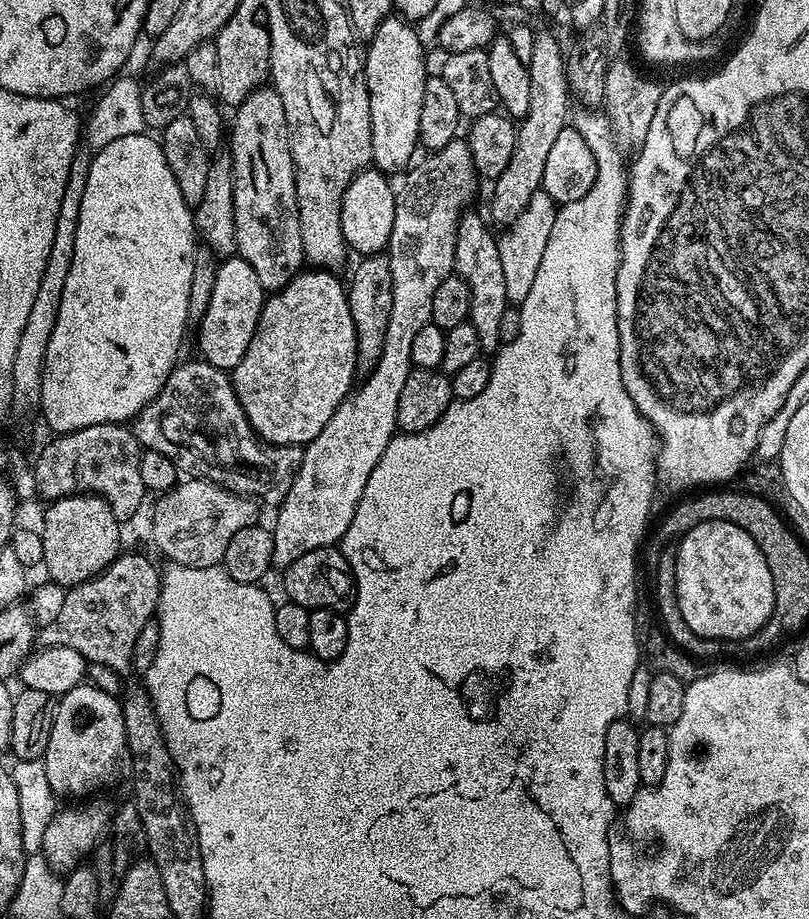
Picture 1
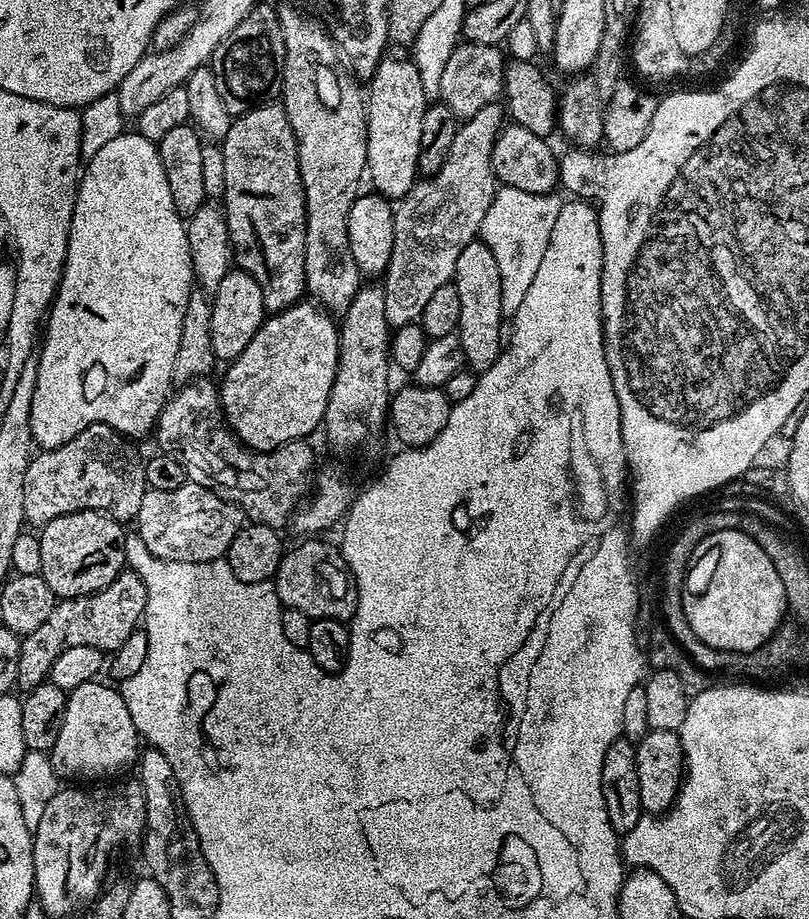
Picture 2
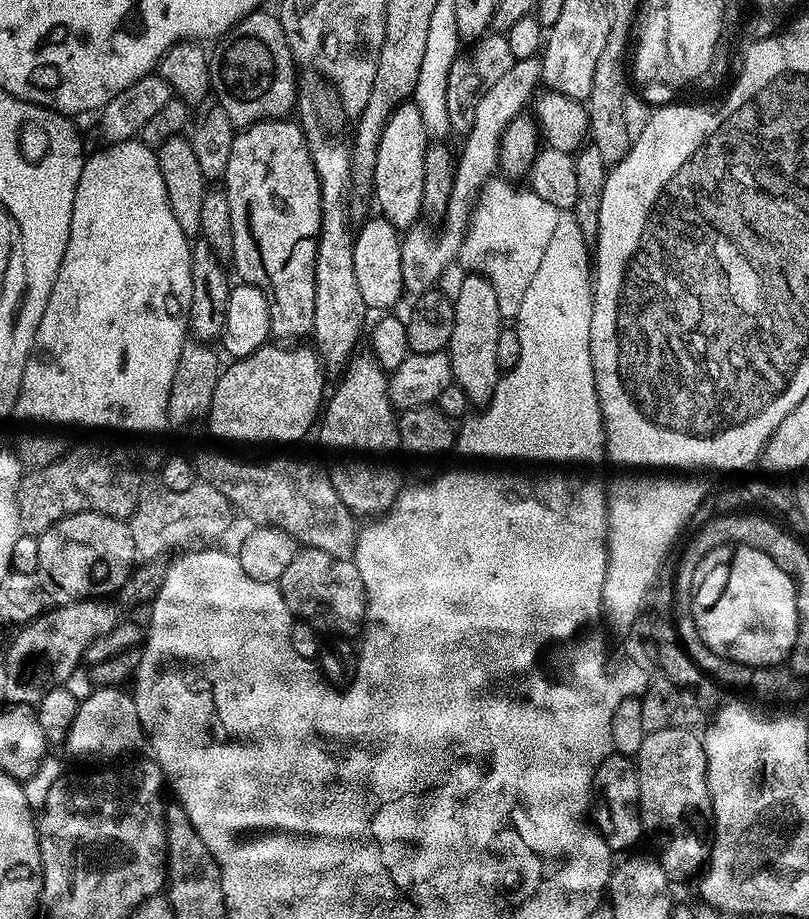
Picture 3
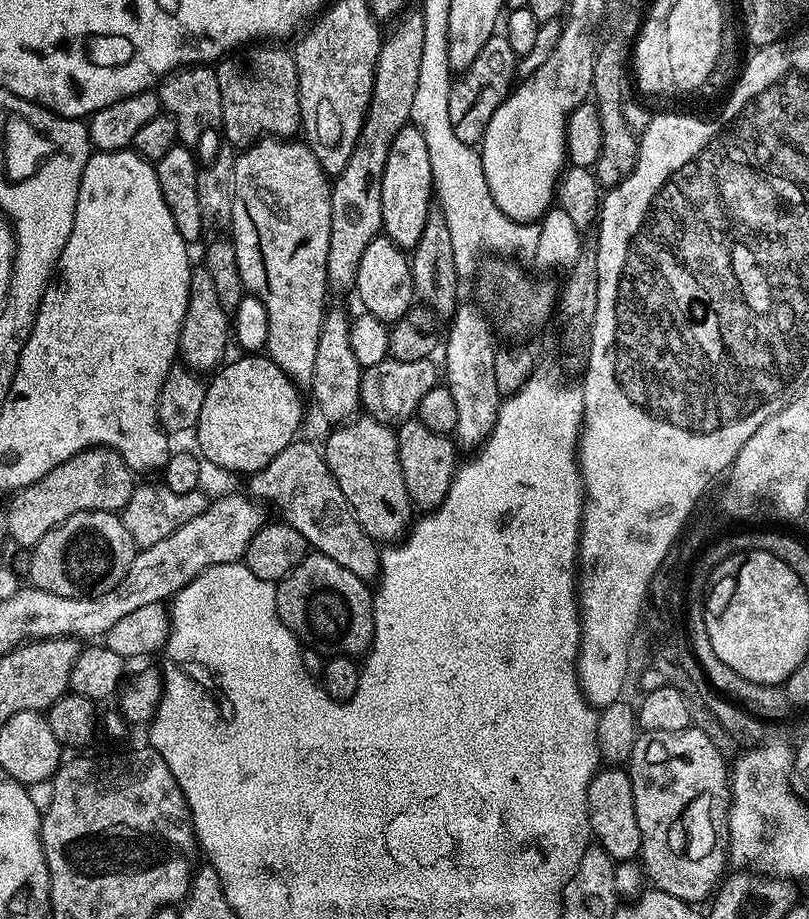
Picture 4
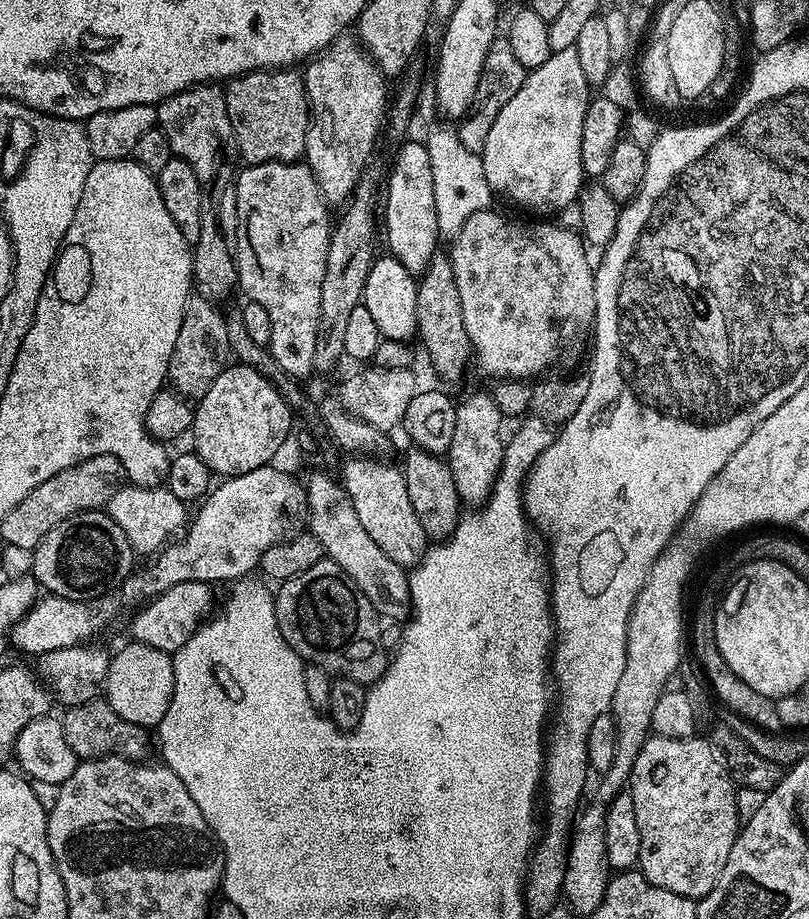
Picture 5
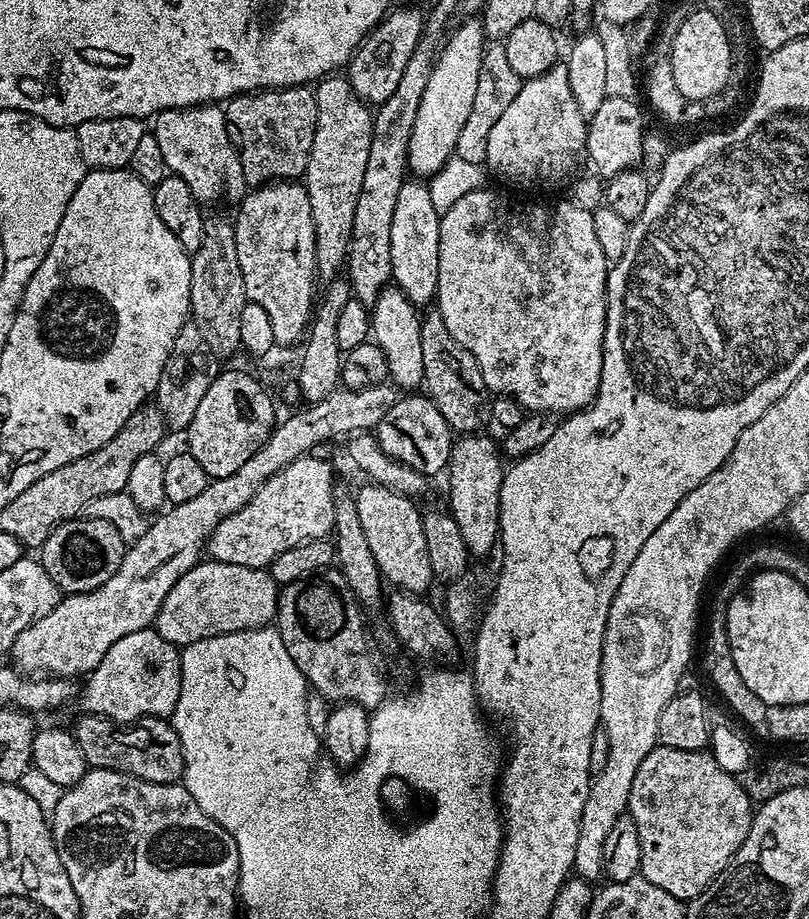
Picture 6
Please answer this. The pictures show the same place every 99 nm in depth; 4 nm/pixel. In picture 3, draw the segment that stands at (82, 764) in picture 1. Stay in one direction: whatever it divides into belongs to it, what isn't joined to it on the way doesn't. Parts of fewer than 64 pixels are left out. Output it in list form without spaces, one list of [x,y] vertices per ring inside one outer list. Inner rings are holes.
[[[123,687],[91,689],[88,697],[80,700],[78,710],[74,714],[74,722],[70,722],[66,748],[76,756],[120,756],[131,748],[136,748],[144,740],[144,729],[138,722],[138,710],[134,706],[131,695]]]

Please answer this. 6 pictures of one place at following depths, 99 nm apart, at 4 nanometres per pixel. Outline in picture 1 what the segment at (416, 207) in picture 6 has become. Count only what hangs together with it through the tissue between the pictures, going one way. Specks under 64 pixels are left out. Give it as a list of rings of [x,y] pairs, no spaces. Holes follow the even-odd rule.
[[[389,14],[376,27],[367,44],[368,52],[366,48],[362,59],[370,98],[372,164],[385,174],[400,174],[413,163],[412,155],[418,152],[420,143],[418,117],[422,115],[422,94],[430,75],[430,69],[424,65],[426,46],[418,38],[415,27],[396,14]]]

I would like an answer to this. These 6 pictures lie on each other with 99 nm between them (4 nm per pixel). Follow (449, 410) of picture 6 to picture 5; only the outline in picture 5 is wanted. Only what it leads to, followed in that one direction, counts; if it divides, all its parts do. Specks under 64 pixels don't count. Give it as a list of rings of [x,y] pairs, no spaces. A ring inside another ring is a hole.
[[[438,250],[430,258],[430,266],[419,277],[418,290],[418,340],[428,347],[428,360],[432,368],[448,384],[456,384],[464,376],[464,367],[470,362],[472,343],[462,322],[462,300],[458,298],[458,284],[454,282],[452,257],[447,251]]]

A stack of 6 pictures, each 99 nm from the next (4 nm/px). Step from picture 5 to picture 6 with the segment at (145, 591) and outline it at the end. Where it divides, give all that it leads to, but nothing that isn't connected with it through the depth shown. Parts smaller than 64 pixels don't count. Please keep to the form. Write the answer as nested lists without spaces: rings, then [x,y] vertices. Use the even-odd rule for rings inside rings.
[[[305,455],[286,465],[262,485],[246,505],[218,525],[207,542],[207,555],[226,564],[267,569],[278,554],[291,548],[299,548],[305,542],[320,542],[327,532],[329,535],[336,527],[335,500],[338,491],[332,485],[332,468],[329,464],[327,459],[319,460],[311,455]]]

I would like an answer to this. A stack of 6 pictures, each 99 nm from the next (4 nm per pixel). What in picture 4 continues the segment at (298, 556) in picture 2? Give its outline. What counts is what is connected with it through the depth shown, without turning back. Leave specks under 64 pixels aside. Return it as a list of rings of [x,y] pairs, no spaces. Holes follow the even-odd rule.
[[[315,550],[309,551],[302,563],[276,584],[276,609],[282,622],[301,645],[325,657],[360,658],[371,648],[374,634],[372,597],[365,581],[350,574],[346,566],[338,566],[334,558],[326,558]]]

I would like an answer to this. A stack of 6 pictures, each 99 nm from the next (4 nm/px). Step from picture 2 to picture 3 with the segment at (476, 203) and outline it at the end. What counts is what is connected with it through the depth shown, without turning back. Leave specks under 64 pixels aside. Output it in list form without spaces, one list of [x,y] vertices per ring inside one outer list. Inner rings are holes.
[[[540,56],[522,58],[514,61],[510,70],[506,70],[506,74],[502,74],[502,78],[498,78],[498,82],[494,82],[494,86],[490,86],[486,94],[482,94],[482,98],[478,101],[478,110],[474,110],[474,126],[470,126],[470,130],[463,137],[464,149],[460,154],[458,152],[454,190],[450,194],[450,202],[443,221],[437,227],[441,228],[435,232],[432,229],[435,227],[431,223],[417,222],[403,233],[400,245],[402,246],[402,282],[405,293],[417,297],[437,287],[441,283],[440,275],[452,263],[454,265],[457,263],[464,235],[468,232],[468,220],[472,216],[472,208],[480,197],[486,181],[497,175],[503,132],[525,111],[523,108],[527,102],[529,105],[537,95],[542,84],[542,74]]]

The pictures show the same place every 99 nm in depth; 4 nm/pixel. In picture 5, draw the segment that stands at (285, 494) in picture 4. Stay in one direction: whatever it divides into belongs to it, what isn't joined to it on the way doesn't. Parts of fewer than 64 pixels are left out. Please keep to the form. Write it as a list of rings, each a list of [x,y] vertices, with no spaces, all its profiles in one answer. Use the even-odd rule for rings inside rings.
[[[319,470],[306,480],[306,495],[308,498],[307,527],[311,535],[318,538],[324,548],[327,559],[333,560],[341,570],[348,575],[366,598],[370,598],[370,606],[381,617],[389,616],[392,620],[407,621],[412,607],[408,572],[398,562],[386,558],[386,553],[374,543],[374,538],[366,534],[362,522],[358,522],[358,514],[352,505],[352,499],[343,483],[331,480],[327,471]]]

